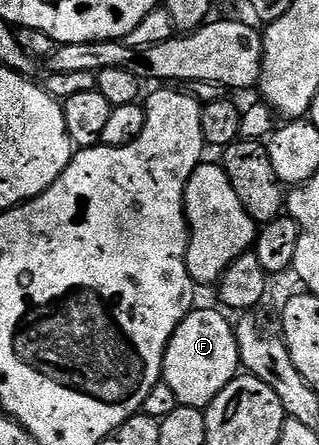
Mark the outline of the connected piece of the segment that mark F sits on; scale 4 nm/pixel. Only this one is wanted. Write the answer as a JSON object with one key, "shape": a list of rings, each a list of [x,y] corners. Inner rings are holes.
{"shape":[[[197,306],[192,312],[188,312],[169,339],[165,351],[163,383],[175,390],[178,405],[186,408],[208,408],[209,403],[239,372],[241,359],[235,342],[233,324],[224,311],[214,308]]]}

